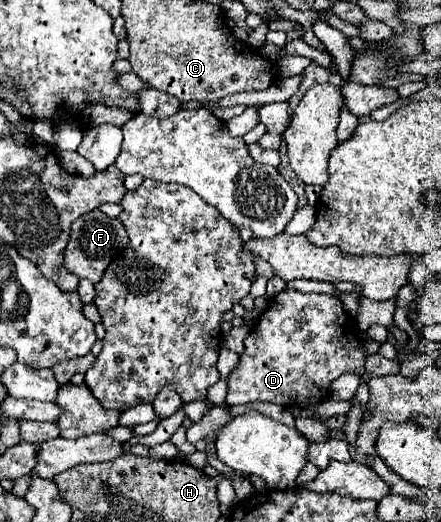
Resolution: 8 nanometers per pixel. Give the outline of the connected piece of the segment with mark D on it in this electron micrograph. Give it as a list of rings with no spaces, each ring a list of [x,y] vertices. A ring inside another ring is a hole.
[[[284,289],[274,299],[270,299],[266,311],[260,313],[254,333],[250,333],[244,339],[246,351],[240,355],[238,365],[228,375],[228,405],[244,405],[252,401],[270,401],[282,407],[302,407],[302,405],[316,405],[322,403],[328,393],[334,379],[338,379],[344,373],[356,373],[364,375],[366,367],[366,349],[360,343],[360,337],[356,335],[356,323],[354,319],[344,311],[340,299],[332,295],[320,295],[320,293],[298,293]]]

